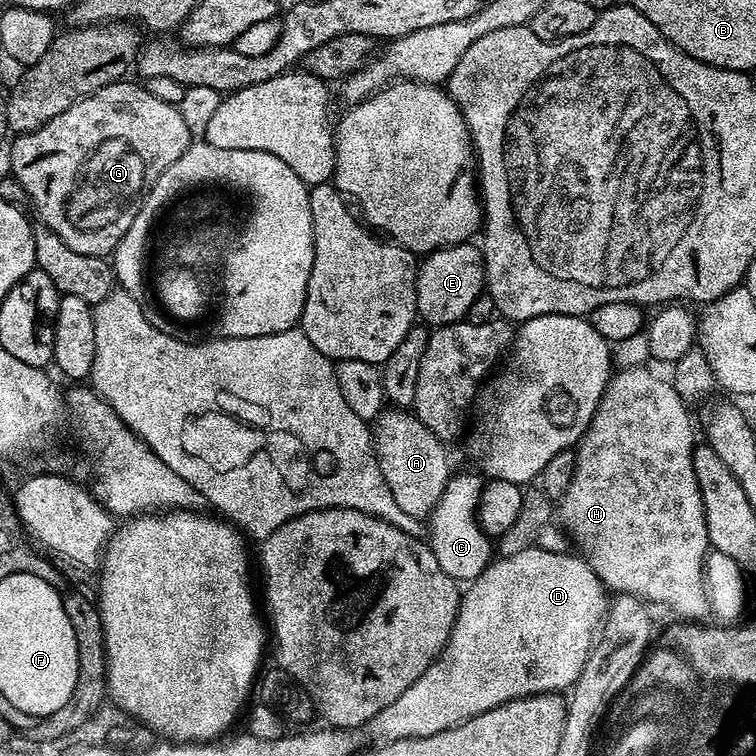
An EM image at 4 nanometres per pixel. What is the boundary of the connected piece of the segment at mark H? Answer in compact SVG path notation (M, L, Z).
M641 366L615 373L614 383L596 413L591 431L579 445L576 467L567 481L568 497L558 512L564 515L568 532L580 547L579 555L588 561L605 589L641 596L652 604L665 604L670 611L680 615L677 617L700 622L710 612L704 579L710 545L704 499L692 457L698 441L692 433L689 405L675 389L673 381L663 380L648 370Z

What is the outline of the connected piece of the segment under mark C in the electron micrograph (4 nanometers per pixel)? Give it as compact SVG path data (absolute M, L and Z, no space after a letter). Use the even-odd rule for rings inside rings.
M455 473L448 480L442 498L430 514L432 540L429 539L429 547L438 558L443 572L464 584L470 584L482 575L494 556L491 537L479 523L480 496L484 482L479 475L476 476Z

